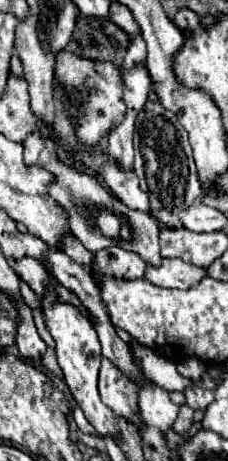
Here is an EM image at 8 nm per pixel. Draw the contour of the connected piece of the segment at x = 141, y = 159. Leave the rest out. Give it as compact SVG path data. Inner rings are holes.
M155 90L149 92L149 100L137 116L135 132L135 174L141 182L141 190L149 196L151 210L185 210L189 208L201 194L203 186L199 182L199 174L191 160L189 132L177 122L175 112L167 110Z

